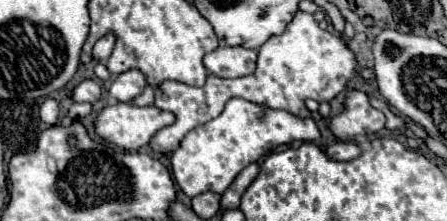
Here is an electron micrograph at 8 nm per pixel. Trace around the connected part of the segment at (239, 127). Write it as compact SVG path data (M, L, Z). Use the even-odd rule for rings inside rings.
M229 99L219 117L195 127L181 141L179 149L171 155L171 171L175 183L187 197L195 197L205 191L223 193L249 163L259 161L261 155L269 153L271 149L291 141L315 139L319 139L319 129L311 117L297 119L291 113L265 109L245 99Z

